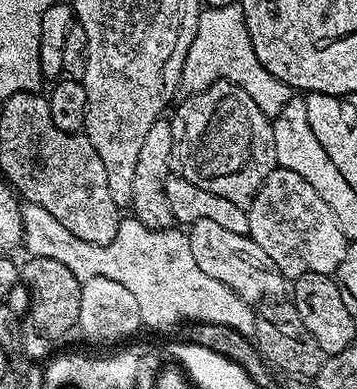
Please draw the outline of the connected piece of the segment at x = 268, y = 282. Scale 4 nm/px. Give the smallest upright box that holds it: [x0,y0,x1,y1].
[186,221,286,305]

